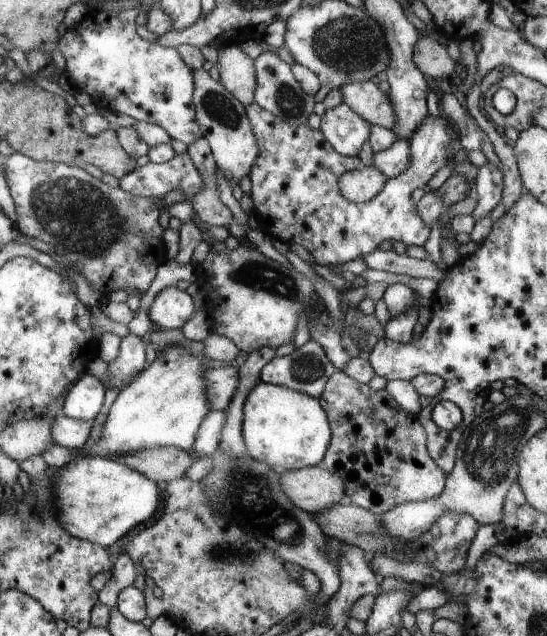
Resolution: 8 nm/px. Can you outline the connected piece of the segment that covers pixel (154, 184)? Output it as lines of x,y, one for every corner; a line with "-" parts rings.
188,153
175,154
167,163
149,162
120,179
119,187
131,195
145,198
147,195
162,196
179,189
191,202
201,190
204,181

